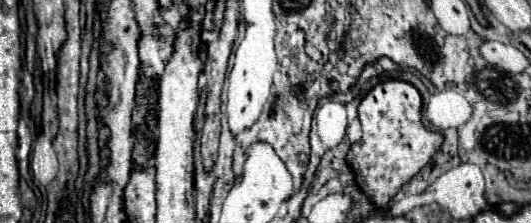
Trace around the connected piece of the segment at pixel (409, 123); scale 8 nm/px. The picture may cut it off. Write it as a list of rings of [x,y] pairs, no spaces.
[[[388,80],[368,92],[358,108],[362,138],[352,144],[348,164],[356,172],[356,182],[374,200],[390,200],[402,184],[416,176],[444,142],[442,134],[430,132],[422,124],[420,92],[402,80]]]

